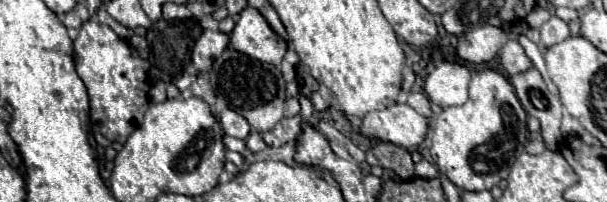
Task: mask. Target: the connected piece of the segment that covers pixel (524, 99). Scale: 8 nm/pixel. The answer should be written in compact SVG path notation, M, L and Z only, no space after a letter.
M529 67L525 73L517 73L511 77L511 85L515 87L515 93L523 105L523 109L531 115L537 117L541 123L543 139L549 149L559 149L561 143L561 103L559 101L549 101L547 97L547 85L541 77L541 73L535 67Z

